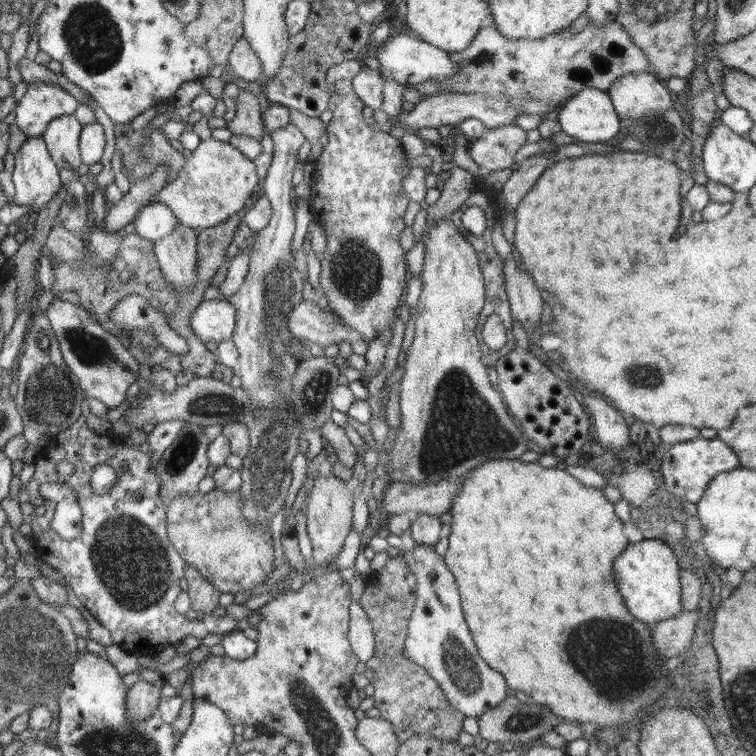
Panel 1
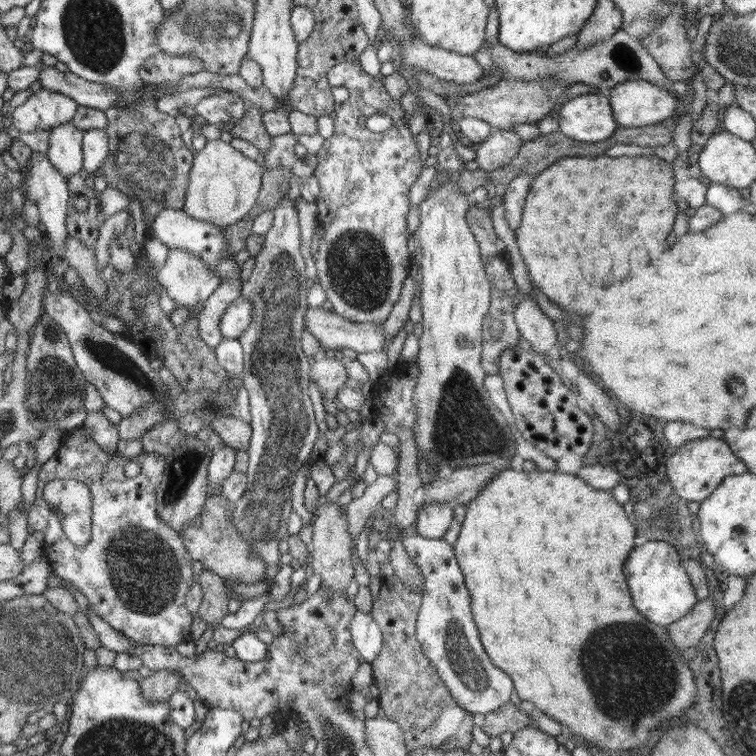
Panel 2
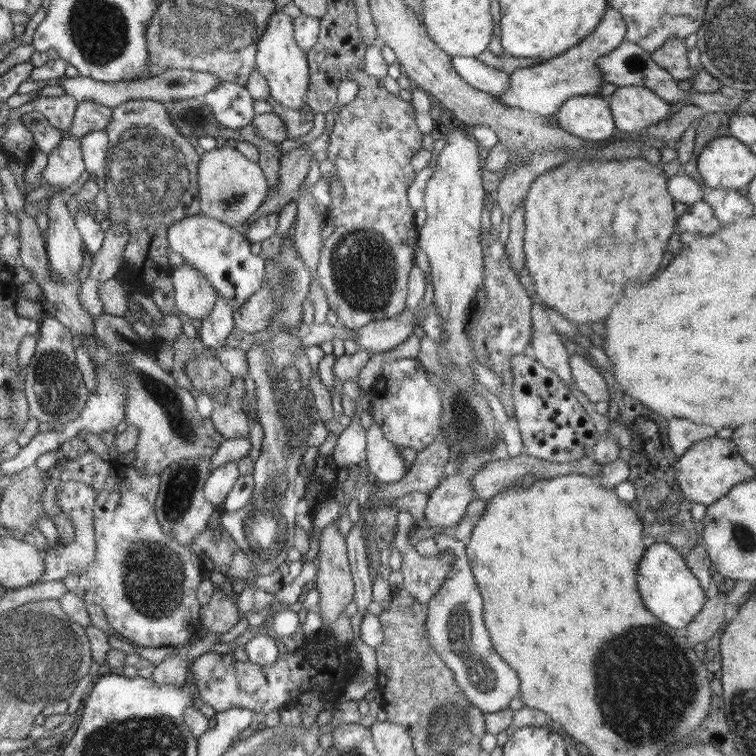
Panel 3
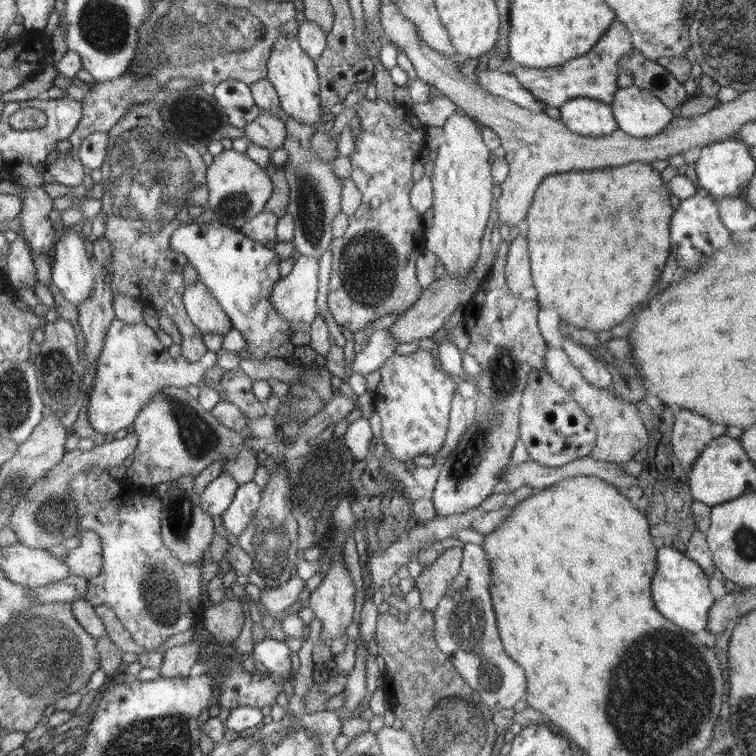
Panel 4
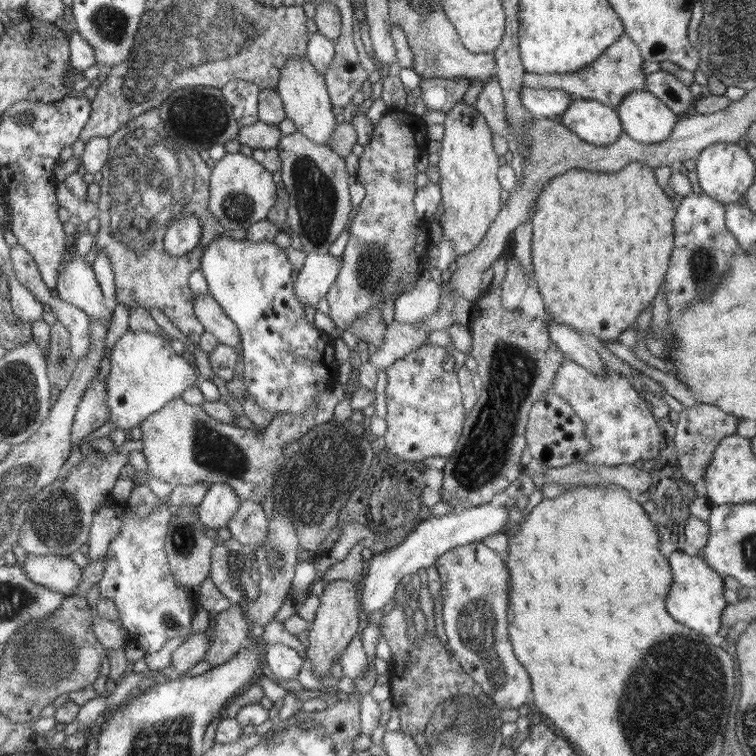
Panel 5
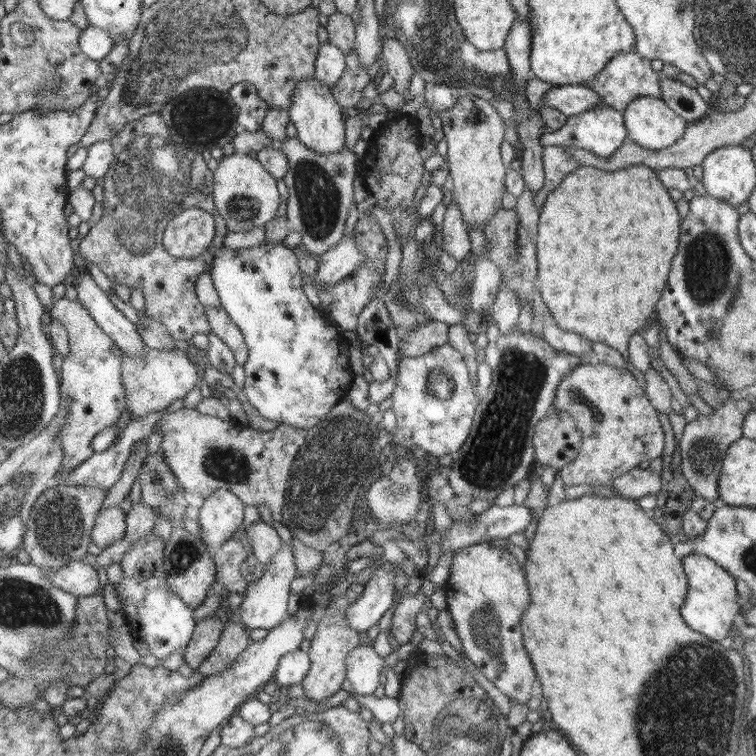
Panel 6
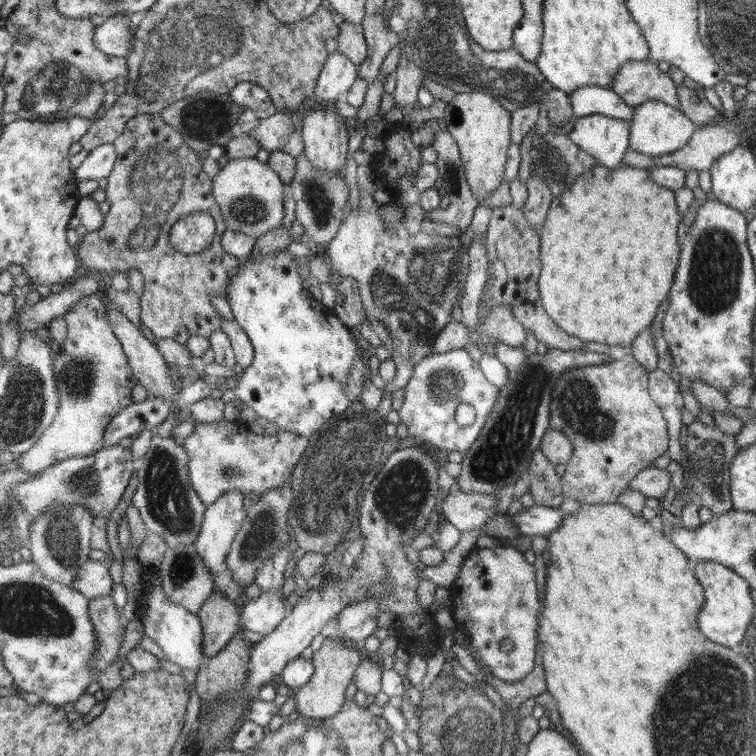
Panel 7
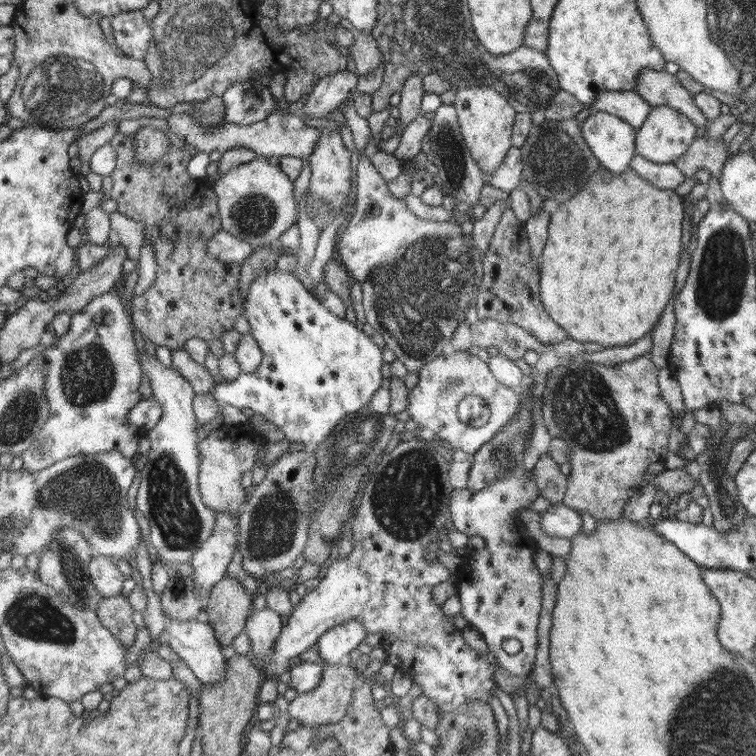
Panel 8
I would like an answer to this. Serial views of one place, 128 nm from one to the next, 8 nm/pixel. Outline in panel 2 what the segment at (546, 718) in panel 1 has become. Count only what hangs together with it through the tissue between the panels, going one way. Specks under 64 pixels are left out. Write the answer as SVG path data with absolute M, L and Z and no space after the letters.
M508 702L504 706L500 706L498 710L494 710L494 712L487 712L484 715L484 724L481 728L490 737L494 737L500 736L506 731L514 734L529 724L530 716L524 714L522 710L518 710L512 702Z

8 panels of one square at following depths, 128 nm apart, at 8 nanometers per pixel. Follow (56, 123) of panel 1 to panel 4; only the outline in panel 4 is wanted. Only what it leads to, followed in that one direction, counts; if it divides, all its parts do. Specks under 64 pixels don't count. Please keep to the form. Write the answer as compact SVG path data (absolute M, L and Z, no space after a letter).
M72 151L58 154L58 158L54 163L46 168L46 172L42 174L44 182L58 182L64 186L80 186L84 178L82 162L77 158L73 158Z

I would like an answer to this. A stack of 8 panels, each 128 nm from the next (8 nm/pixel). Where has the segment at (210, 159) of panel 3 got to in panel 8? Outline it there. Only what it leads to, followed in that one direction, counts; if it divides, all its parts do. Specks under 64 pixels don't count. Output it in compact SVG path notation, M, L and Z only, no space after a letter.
M262 158L231 168L224 176L217 176L214 191L218 197L221 229L248 242L253 248L262 244L277 244L278 238L292 225L297 224L298 203L294 197L294 181L278 165L272 165Z

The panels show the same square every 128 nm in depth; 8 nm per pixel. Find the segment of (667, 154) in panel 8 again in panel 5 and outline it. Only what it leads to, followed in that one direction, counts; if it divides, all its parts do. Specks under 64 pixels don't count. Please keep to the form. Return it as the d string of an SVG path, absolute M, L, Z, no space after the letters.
M648 91L629 93L622 98L616 112L624 132L644 144L668 140L680 117Z

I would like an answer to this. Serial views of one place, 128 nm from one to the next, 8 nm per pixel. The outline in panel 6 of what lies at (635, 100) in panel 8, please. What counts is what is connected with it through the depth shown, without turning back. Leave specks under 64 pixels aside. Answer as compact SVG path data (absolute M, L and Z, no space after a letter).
M566 84L548 91L540 100L541 105L544 103L552 105L568 117L598 108L600 104L604 104L604 99L585 86Z

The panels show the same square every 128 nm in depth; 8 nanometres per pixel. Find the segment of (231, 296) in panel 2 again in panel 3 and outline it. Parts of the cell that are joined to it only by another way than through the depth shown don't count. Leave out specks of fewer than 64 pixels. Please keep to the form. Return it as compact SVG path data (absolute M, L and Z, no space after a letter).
M221 297L217 299L214 310L200 323L198 338L208 349L224 348L229 335L235 328L233 308Z

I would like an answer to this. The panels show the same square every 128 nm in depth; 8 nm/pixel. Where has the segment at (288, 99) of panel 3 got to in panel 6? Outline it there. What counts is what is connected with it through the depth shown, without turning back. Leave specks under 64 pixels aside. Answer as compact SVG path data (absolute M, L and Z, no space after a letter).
M312 76L310 80L302 80L296 86L293 104L288 110L288 118L297 129L296 138L312 149L312 152L320 154L330 154L330 152L340 152L346 144L344 137L344 122L346 115L341 110L341 106L336 103L331 90Z

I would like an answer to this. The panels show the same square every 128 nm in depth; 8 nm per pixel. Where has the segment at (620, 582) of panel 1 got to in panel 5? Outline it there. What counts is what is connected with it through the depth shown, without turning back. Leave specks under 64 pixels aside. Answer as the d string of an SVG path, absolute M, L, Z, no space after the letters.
M674 551L668 556L674 582L666 598L666 609L670 616L680 624L705 637L714 636L720 630L722 610L726 608L724 597L724 578L700 556L690 556L682 551Z

